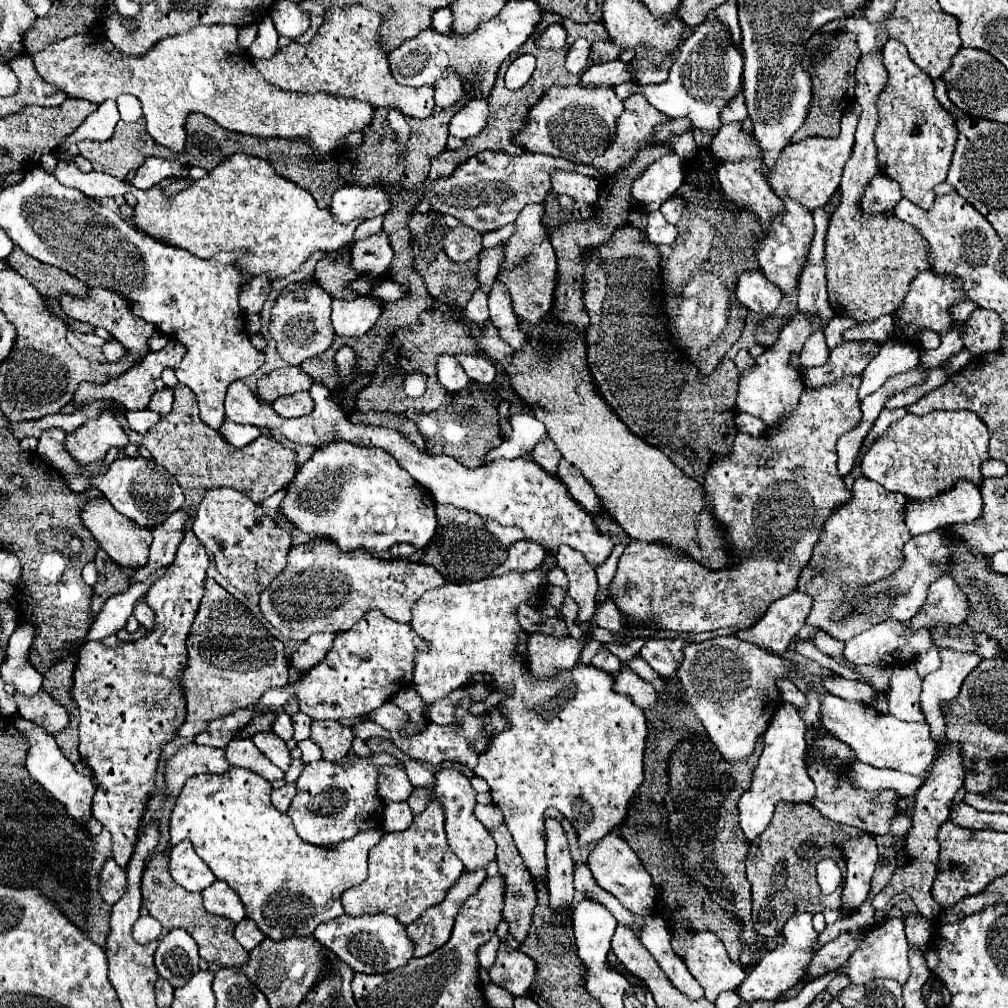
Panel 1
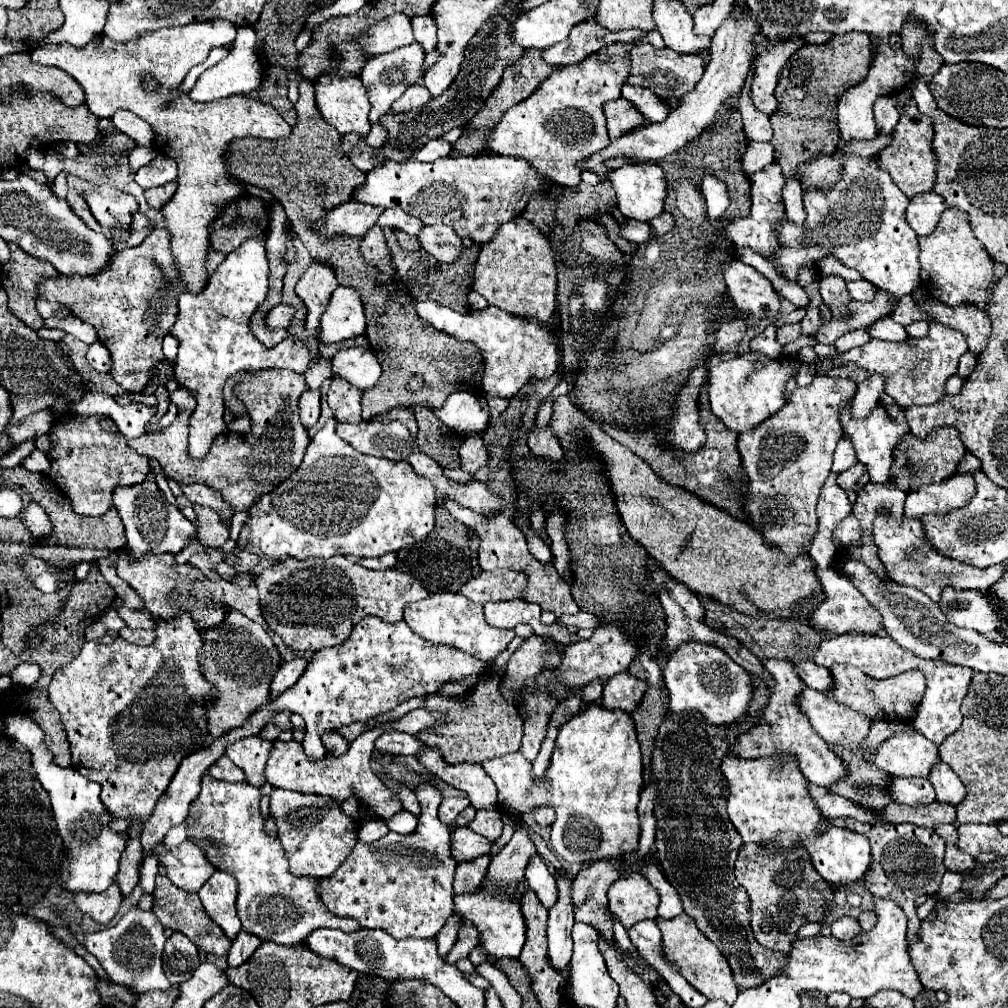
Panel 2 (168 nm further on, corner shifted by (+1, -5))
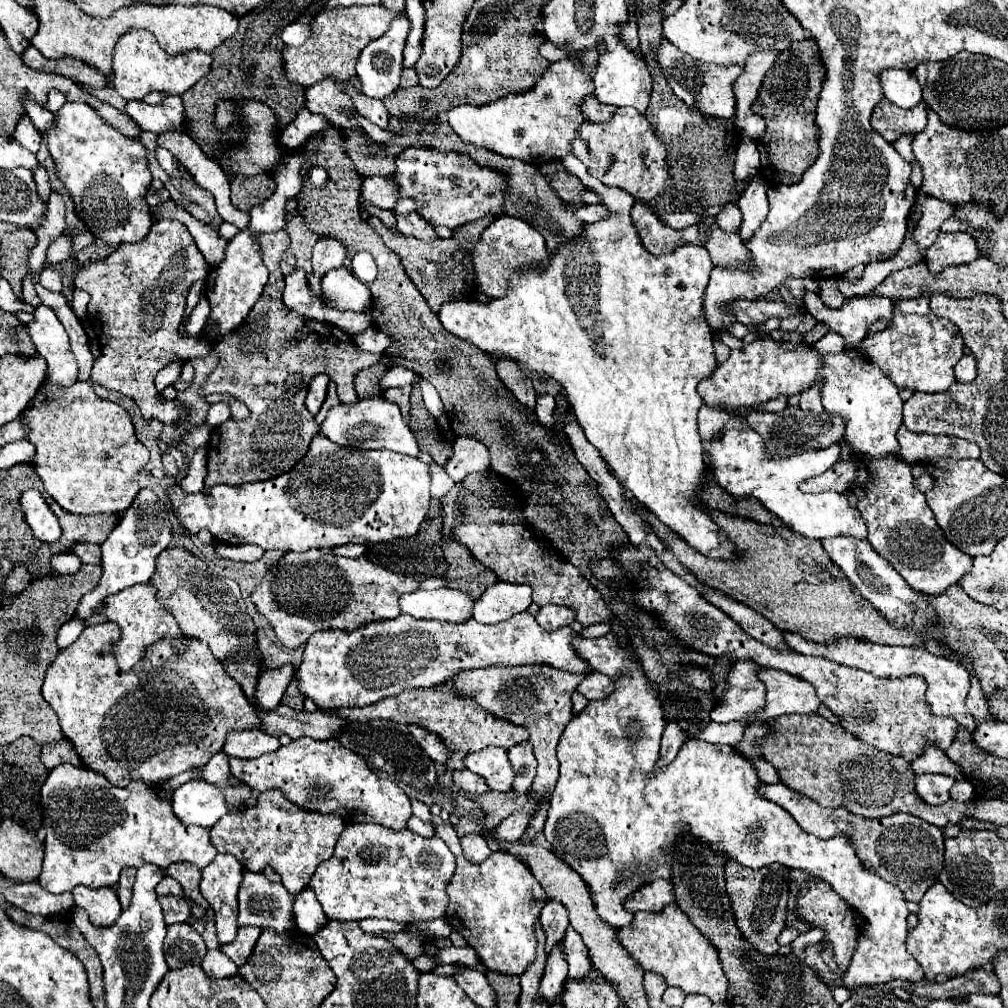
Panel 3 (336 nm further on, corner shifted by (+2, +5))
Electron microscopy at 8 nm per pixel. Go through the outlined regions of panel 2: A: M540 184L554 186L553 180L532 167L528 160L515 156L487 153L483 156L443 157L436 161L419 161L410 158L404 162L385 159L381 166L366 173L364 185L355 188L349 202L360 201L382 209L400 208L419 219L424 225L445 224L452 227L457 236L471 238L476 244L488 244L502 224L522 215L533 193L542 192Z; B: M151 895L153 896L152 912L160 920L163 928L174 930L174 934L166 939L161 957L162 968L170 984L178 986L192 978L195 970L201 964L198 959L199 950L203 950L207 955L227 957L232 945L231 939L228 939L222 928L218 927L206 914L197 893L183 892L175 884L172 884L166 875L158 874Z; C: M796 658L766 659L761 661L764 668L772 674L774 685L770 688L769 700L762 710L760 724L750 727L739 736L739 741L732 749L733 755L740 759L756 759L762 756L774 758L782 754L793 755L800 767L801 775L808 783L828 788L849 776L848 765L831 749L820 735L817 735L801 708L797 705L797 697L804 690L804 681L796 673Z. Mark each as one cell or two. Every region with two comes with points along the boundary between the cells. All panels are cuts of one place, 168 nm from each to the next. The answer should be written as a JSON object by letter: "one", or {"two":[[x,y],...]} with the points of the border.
{"A":"one","B":{"two":[[174,932],[179,931],[183,933],[198,950]]},"C":"one"}

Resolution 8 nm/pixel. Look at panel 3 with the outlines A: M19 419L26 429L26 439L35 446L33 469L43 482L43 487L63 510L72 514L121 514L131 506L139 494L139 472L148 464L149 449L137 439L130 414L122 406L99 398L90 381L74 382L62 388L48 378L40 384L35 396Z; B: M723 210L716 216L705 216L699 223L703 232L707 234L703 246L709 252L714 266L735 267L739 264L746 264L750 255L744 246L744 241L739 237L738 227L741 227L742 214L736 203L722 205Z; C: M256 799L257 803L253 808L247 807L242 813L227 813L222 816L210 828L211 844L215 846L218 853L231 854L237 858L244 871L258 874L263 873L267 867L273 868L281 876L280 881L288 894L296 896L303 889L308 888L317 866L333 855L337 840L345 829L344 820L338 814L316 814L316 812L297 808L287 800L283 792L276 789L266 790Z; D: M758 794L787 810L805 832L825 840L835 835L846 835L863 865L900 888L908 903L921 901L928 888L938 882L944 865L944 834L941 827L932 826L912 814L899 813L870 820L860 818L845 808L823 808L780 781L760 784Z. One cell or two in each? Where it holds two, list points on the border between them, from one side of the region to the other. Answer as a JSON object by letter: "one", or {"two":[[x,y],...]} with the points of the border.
{"A":"one","B":{"two":[[716,216],[715,222],[721,228],[727,231],[737,231]]},"C":"one","D":"one"}

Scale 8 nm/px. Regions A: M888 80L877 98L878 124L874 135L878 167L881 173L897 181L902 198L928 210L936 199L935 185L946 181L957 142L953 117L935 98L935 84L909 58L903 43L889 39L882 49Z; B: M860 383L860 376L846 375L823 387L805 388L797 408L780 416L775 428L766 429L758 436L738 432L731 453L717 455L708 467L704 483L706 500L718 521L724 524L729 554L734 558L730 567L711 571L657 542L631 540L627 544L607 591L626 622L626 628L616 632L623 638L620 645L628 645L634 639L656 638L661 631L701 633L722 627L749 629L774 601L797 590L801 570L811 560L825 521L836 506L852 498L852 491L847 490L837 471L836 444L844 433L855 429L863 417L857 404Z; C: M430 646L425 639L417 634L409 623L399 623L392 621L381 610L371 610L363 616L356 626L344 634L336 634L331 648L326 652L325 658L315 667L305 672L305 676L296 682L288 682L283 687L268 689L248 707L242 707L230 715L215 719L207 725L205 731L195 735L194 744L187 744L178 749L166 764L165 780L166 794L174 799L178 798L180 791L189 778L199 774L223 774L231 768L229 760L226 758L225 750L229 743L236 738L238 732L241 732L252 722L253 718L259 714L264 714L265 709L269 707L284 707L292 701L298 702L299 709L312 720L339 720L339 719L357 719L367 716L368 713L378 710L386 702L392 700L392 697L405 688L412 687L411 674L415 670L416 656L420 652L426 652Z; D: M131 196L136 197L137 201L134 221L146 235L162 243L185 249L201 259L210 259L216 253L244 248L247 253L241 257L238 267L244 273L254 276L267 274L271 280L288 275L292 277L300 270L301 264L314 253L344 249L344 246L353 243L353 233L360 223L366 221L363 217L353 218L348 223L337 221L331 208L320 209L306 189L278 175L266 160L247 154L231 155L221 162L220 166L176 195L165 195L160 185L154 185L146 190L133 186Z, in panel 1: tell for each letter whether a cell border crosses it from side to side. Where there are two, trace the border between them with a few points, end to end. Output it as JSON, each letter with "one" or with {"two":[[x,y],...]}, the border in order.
{"A":"one","B":"one","C":{"two":[[194,744],[213,746],[223,750]]},"D":"one"}

